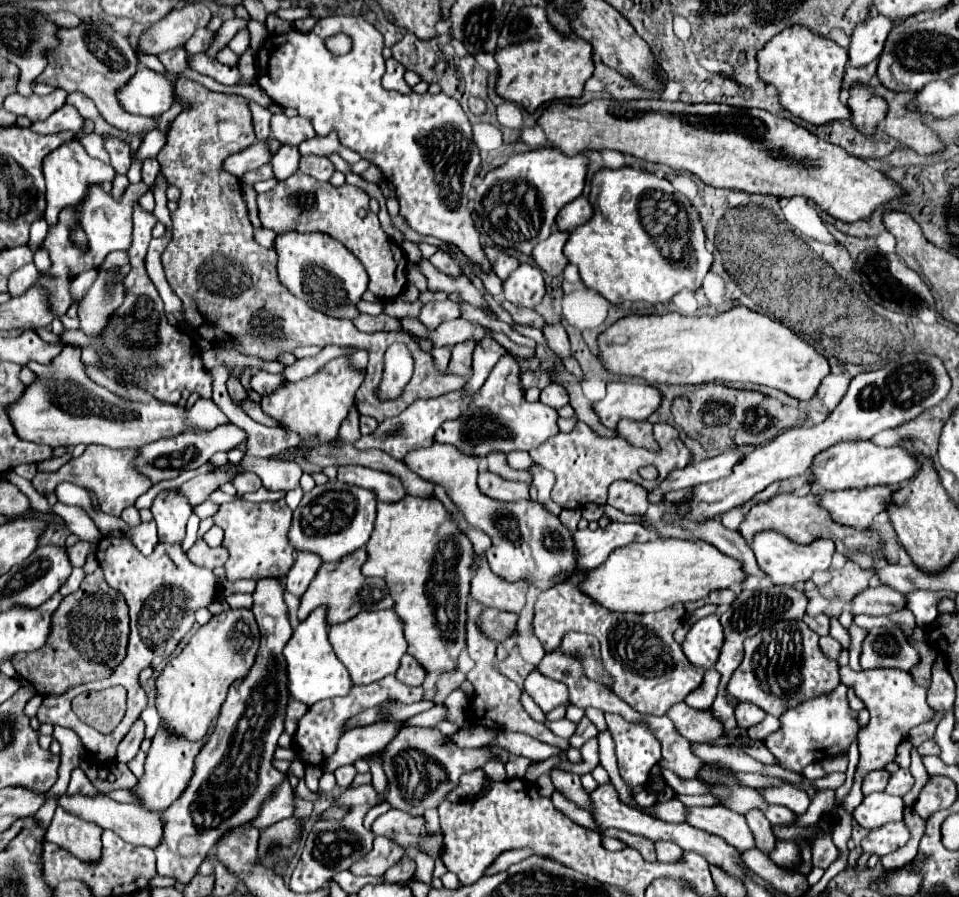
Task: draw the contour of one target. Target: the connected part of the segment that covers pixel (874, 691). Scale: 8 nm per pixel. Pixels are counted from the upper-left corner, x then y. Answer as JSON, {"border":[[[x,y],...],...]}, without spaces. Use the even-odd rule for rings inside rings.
{"border":[[[843,666],[843,668],[839,668],[839,674],[841,674],[841,682],[855,690],[855,694],[863,700],[863,704],[867,706],[867,710],[871,714],[869,724],[865,726],[865,730],[859,732],[859,738],[857,738],[861,760],[859,760],[859,766],[855,772],[855,784],[840,805],[852,816],[853,810],[864,798],[861,791],[863,776],[879,766],[885,768],[887,764],[891,764],[897,756],[899,742],[907,738],[907,734],[913,726],[931,720],[933,710],[925,702],[927,690],[917,686],[909,672],[897,670],[897,668],[875,668],[875,670],[855,672],[849,666]]]}

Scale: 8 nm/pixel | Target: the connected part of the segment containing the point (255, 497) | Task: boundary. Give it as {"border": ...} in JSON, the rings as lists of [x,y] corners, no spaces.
{"border":[[[259,488],[257,492],[253,492],[253,494],[245,494],[245,498],[247,500],[251,500],[251,502],[267,502],[267,500],[279,500],[279,498],[283,498],[285,496],[285,492],[283,490],[279,490],[279,492],[271,492],[271,490],[265,490],[265,488]]]}

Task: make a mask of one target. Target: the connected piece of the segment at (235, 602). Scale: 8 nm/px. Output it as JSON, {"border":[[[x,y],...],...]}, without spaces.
{"border":[[[231,594],[231,596],[225,598],[225,602],[231,608],[251,608],[253,598],[251,598],[251,594]]]}

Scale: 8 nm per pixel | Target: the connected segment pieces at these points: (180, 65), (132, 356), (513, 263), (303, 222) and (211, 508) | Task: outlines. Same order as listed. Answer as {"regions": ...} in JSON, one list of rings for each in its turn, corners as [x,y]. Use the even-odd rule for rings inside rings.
{"regions":[[[[175,48],[175,50],[167,50],[163,54],[157,56],[161,60],[161,64],[165,66],[165,70],[169,72],[169,76],[177,76],[183,70],[187,70],[187,58],[185,58],[185,48]]],[[[139,202],[133,204],[133,242],[129,246],[129,262],[133,270],[125,276],[125,302],[113,312],[113,318],[105,324],[103,332],[95,338],[85,336],[83,330],[65,330],[59,318],[51,323],[51,330],[63,338],[65,344],[85,348],[93,346],[99,356],[109,356],[113,360],[111,366],[103,370],[117,382],[125,380],[127,384],[151,394],[159,402],[177,404],[181,400],[183,390],[197,390],[197,394],[211,394],[211,376],[207,374],[199,350],[193,340],[183,334],[179,328],[167,322],[163,300],[153,286],[151,278],[145,270],[145,254],[151,242],[151,230],[157,224],[155,214],[141,210]]],[[[485,246],[485,254],[487,254],[489,262],[491,262],[493,272],[495,272],[501,280],[505,280],[505,278],[507,278],[507,276],[517,268],[517,266],[519,266],[519,260],[513,258],[511,254],[507,254],[503,248]]],[[[297,170],[291,178],[279,182],[273,190],[257,194],[257,204],[261,224],[275,230],[277,234],[293,228],[301,232],[325,232],[339,240],[365,266],[369,274],[369,290],[379,300],[389,300],[403,292],[407,284],[405,254],[391,238],[385,236],[375,212],[369,210],[365,218],[359,218],[357,210],[369,208],[369,196],[361,188],[355,188],[351,184],[333,186],[329,182],[319,182]]],[[[207,500],[205,504],[199,504],[199,506],[195,506],[195,508],[193,508],[193,512],[195,512],[195,514],[201,518],[201,520],[203,520],[203,518],[209,518],[209,516],[213,516],[213,514],[217,512],[217,508],[219,508],[219,506],[217,506],[215,502],[209,502],[209,500]]]]}

